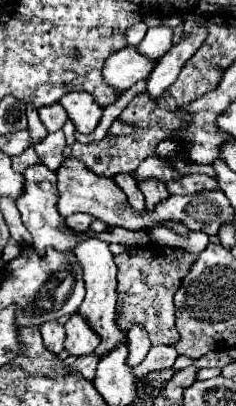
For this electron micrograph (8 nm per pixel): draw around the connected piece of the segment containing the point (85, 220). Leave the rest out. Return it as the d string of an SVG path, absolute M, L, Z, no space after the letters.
M74 213L74 215L66 217L68 227L70 227L70 229L74 229L74 231L80 231L80 233L88 231L92 221L94 221L94 217L92 217L92 215L86 215L86 213Z

